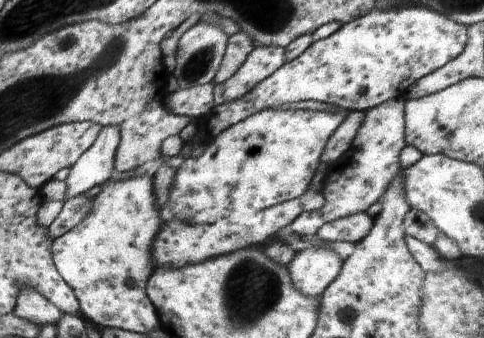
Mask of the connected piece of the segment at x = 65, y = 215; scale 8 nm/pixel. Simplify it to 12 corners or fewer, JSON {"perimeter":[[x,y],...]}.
{"perimeter":[[68,197],[49,226],[55,239],[74,228],[90,211],[93,200]]}

